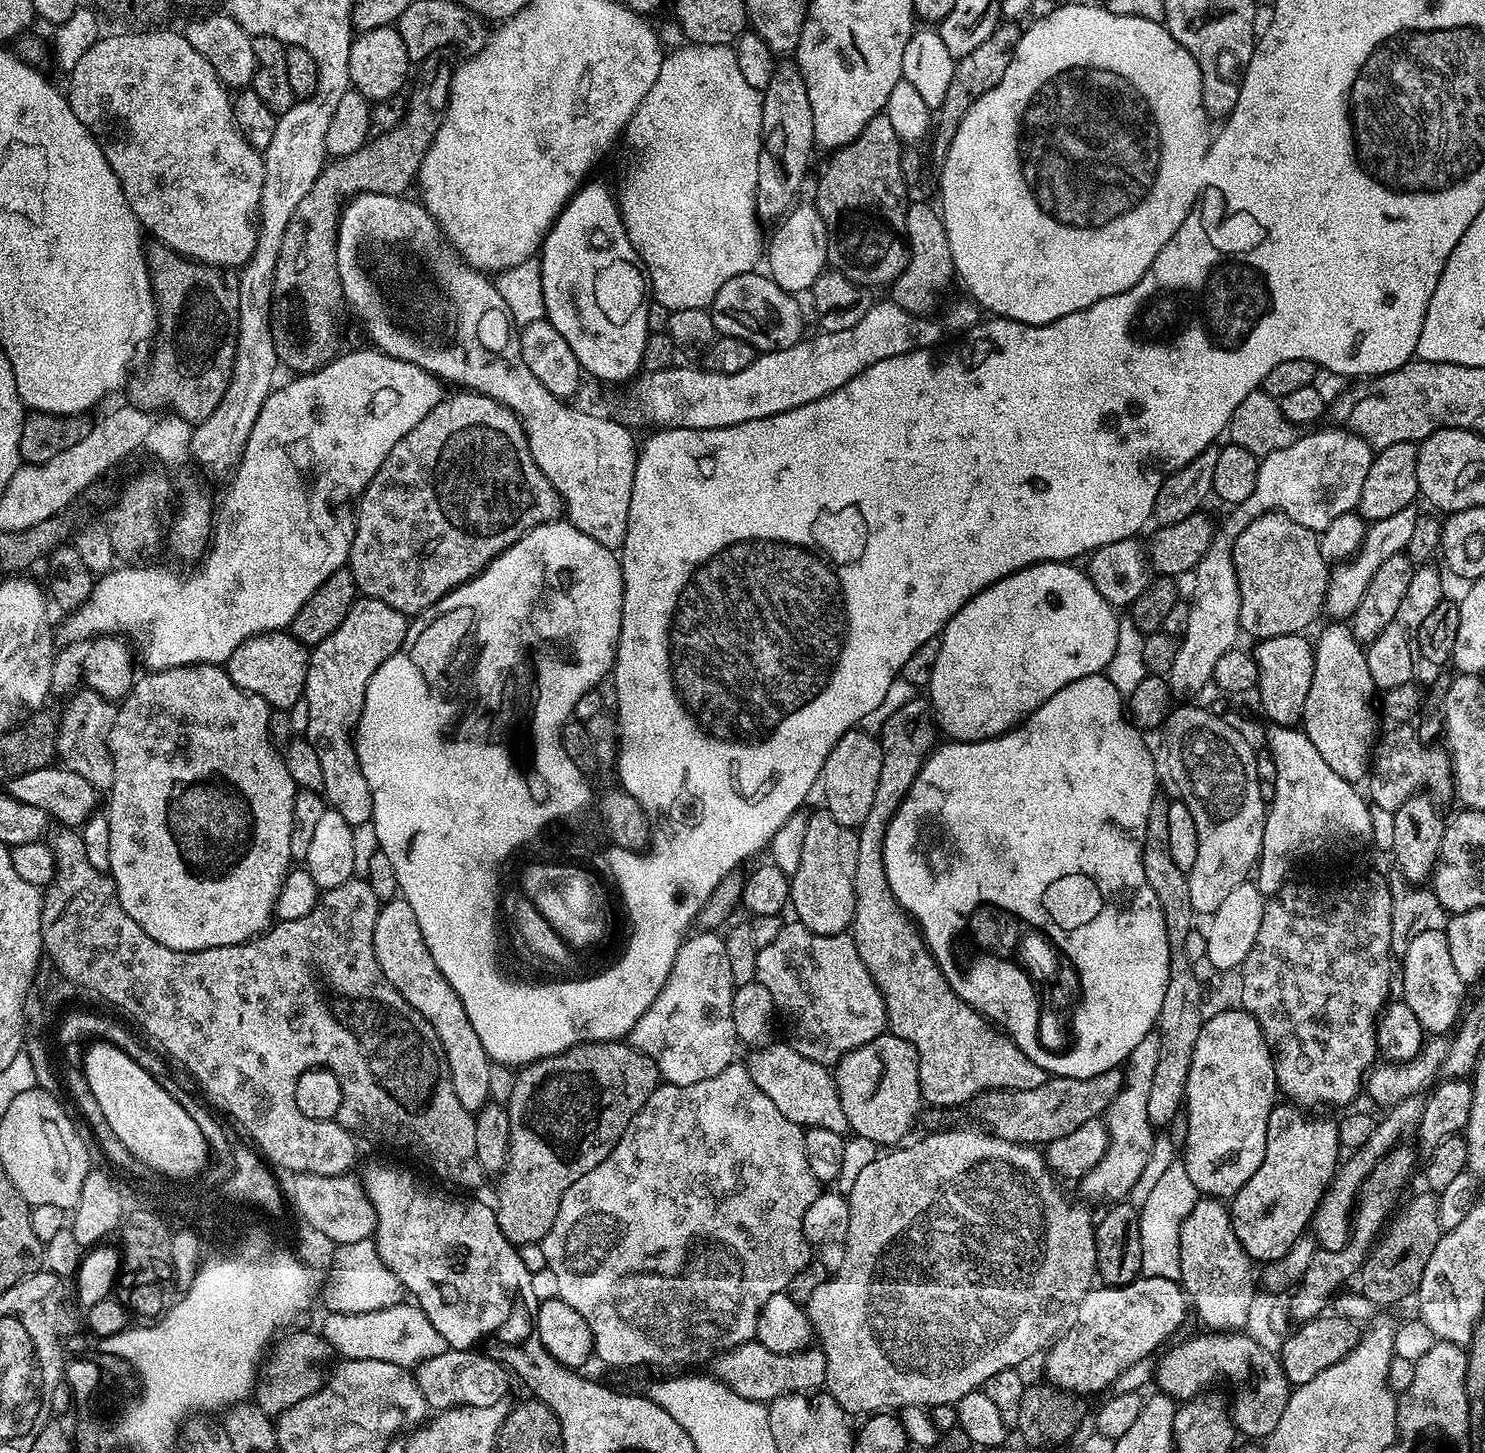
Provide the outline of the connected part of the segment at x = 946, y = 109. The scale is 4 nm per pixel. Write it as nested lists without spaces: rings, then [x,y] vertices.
[[[1001,22],[996,25],[990,38],[986,38],[986,42],[982,42],[982,46],[970,50],[970,54],[959,57],[955,61],[953,78],[950,81],[950,86],[947,87],[946,98],[942,99],[940,108],[935,109],[934,112],[934,129],[930,134],[933,169],[943,168],[946,154],[950,150],[950,142],[954,142],[954,134],[958,134],[958,126],[962,122],[962,118],[966,118],[970,106],[974,106],[974,102],[978,102],[978,98],[982,98],[982,94],[986,94],[986,90],[998,86],[1002,74],[1006,74],[1006,66],[1010,66],[1012,61],[1011,51],[1020,41],[1021,31],[1019,23]]]

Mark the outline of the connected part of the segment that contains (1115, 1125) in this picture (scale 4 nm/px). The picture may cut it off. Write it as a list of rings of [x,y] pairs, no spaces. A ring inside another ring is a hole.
[[[1153,1030],[1146,1034],[1148,1040],[1142,1038],[1138,1046],[1128,1056],[1123,1069],[1125,1078],[1124,1089],[1114,1098],[1108,1107],[1106,1123],[1108,1125],[1108,1153],[1084,1175],[1078,1188],[1088,1200],[1108,1200],[1104,1202],[1120,1202],[1124,1196],[1140,1180],[1140,1175],[1148,1168],[1148,1159],[1152,1156],[1152,1135],[1154,1129],[1146,1114],[1146,1104],[1150,1099],[1150,1082],[1154,1079],[1154,1069],[1158,1066],[1158,1050],[1160,1049],[1160,1034]]]

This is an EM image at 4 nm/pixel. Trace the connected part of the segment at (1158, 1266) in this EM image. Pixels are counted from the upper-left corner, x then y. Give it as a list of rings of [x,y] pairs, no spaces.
[[[1176,1160],[1161,1172],[1139,1209],[1139,1230],[1142,1234],[1140,1268],[1143,1275],[1179,1281],[1181,1224],[1199,1198],[1199,1192],[1190,1181],[1183,1161]]]

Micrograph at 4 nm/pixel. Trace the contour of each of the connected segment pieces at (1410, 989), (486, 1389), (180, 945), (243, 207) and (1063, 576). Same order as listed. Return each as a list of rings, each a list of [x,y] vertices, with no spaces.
[[[1426,930],[1406,946],[1406,954],[1402,957],[1404,969],[1399,969],[1398,984],[1404,987],[1402,999],[1406,1006],[1414,1012],[1414,1018],[1428,1034],[1446,1034],[1450,1028],[1455,1029],[1462,1016],[1464,1004],[1464,988],[1466,982],[1458,978],[1458,970],[1454,970],[1454,962],[1450,959],[1450,946],[1443,930]]]
[[[447,1350],[437,1357],[425,1360],[415,1369],[414,1377],[432,1410],[445,1408],[485,1408],[501,1403],[508,1392],[509,1369],[487,1354],[475,1351]]]
[[[191,664],[181,668],[149,671],[133,683],[128,695],[119,701],[108,744],[114,762],[114,780],[107,793],[106,815],[110,822],[110,866],[108,872],[118,890],[122,910],[142,926],[154,942],[179,952],[197,952],[214,946],[245,944],[268,931],[274,920],[278,890],[293,867],[290,854],[290,830],[294,822],[294,798],[298,791],[290,770],[286,770],[281,749],[273,744],[268,733],[270,705],[258,694],[250,694],[233,682],[227,667],[219,664]]]
[[[179,31],[176,32],[124,32],[121,36],[108,36],[96,41],[82,58],[78,58],[78,66],[70,69],[72,81],[66,87],[66,95],[74,114],[78,114],[78,122],[90,130],[92,137],[98,142],[102,154],[106,154],[106,162],[110,162],[110,170],[118,178],[134,214],[140,220],[140,227],[153,241],[165,244],[187,260],[194,260],[198,264],[209,268],[239,269],[248,263],[254,254],[256,233],[258,231],[258,213],[262,186],[264,185],[264,158],[257,149],[250,146],[236,129],[232,117],[232,102],[230,92],[226,85],[220,81],[218,74],[214,74],[214,66],[190,46],[188,39]]]
[[[1072,562],[1032,564],[1029,568],[1011,572],[1006,578],[994,582],[986,590],[982,590],[977,596],[970,598],[970,602],[966,602],[966,606],[962,606],[962,610],[958,610],[950,618],[950,622],[938,637],[940,642],[939,664],[956,664],[956,668],[976,668],[976,660],[980,660],[980,668],[984,668],[984,664],[988,664],[988,668],[1000,668],[1000,664],[1008,664],[1008,652],[1012,652],[1012,660],[1020,660],[1020,656],[1016,656],[1016,652],[1044,652],[1044,664],[1040,664],[1040,668],[1048,668],[1048,660],[1052,660],[1052,688],[1058,690],[1062,690],[1062,686],[1070,686],[1070,682],[1078,682],[1078,678],[1103,673],[1111,658],[1114,657],[1115,647],[1118,644],[1118,612],[1106,602],[1106,598],[1102,598],[1102,594],[1098,594],[1087,571],[1080,569],[1079,572],[1075,568],[1076,566]]]

